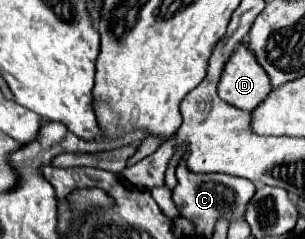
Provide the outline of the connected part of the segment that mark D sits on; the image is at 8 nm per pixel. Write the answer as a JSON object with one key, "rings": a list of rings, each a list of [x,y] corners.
{"rings":[[[239,44],[221,74],[219,98],[235,108],[253,110],[269,92],[271,82],[265,70],[257,64],[251,50],[247,50],[247,44]]]}

